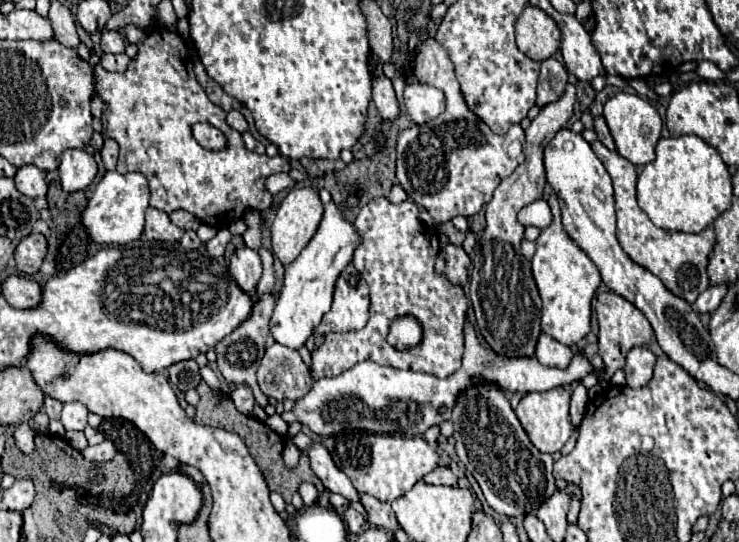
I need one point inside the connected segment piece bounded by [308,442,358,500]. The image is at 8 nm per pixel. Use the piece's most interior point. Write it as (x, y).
(333, 478)

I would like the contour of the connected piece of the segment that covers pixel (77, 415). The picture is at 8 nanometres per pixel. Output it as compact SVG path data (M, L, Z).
M70 402L70 404L64 404L60 422L64 424L66 430L84 430L86 428L86 416L88 416L88 410L84 404Z

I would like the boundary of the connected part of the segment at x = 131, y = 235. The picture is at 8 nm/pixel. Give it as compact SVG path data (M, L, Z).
M106 172L106 176L98 182L92 198L88 200L86 210L82 212L82 222L88 228L88 234L98 244L120 246L136 240L144 230L144 212L148 208L148 180L140 172Z

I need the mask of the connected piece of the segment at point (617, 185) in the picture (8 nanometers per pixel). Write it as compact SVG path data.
M600 140L592 144L594 154L598 160L606 166L608 174L612 176L614 184L614 198L616 198L616 216L618 216L618 242L624 248L624 252L640 266L650 270L654 276L658 276L664 286L684 298L686 302L694 304L696 298L708 288L710 278L706 272L710 254L716 244L716 234L714 228L704 230L702 234L684 234L684 232L672 232L672 230L662 230L656 228L650 218L640 210L636 202L636 182L638 182L638 168L622 158L616 152L610 152L606 146L602 146Z

